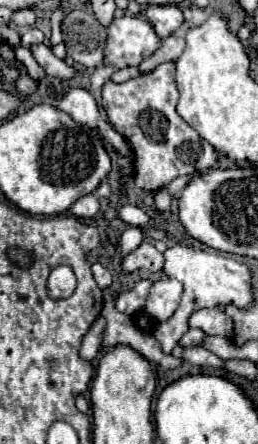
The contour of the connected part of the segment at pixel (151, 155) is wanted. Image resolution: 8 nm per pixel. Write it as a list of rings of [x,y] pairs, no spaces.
[[[163,62],[153,72],[141,74],[123,84],[107,82],[103,86],[103,108],[113,128],[129,142],[135,154],[133,180],[139,188],[157,192],[177,176],[209,170],[217,162],[217,152],[209,142],[179,118],[175,106],[179,92],[175,86],[175,62]]]

